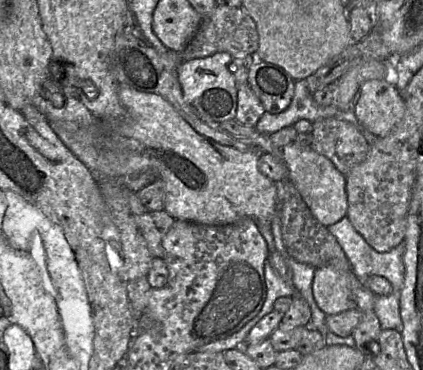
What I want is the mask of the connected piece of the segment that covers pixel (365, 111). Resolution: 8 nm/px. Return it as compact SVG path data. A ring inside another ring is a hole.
M385 78L366 81L360 88L360 95L355 95L351 110L359 124L369 133L382 138L387 136L401 121L405 114L405 104L397 88Z

